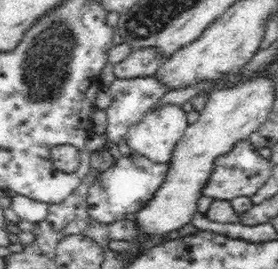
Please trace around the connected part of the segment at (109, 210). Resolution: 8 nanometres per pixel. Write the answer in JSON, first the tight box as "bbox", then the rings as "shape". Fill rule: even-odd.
{"bbox":[87,152,168,224],"shape":[[[132,152],[129,156],[114,159],[111,168],[97,177],[89,188],[87,197],[88,214],[97,222],[110,224],[123,220],[127,213],[137,213],[143,209],[165,179],[168,163],[155,164],[145,156]]]}

